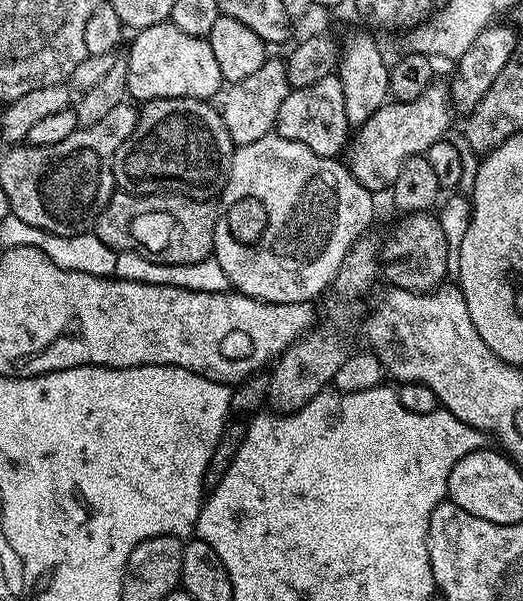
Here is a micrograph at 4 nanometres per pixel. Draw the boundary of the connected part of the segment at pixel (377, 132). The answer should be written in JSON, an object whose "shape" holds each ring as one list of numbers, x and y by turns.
{"shape":[[441,81,432,83,427,93,423,93,423,97,415,97,415,101,385,102,379,109,375,109,375,113,371,113,371,117,367,117,364,125,356,128,347,147,349,172,367,190,374,193,388,192,406,161,416,155,424,155,431,145,435,145,435,141,450,134,449,122,453,115,455,108,449,98,449,88]]}

